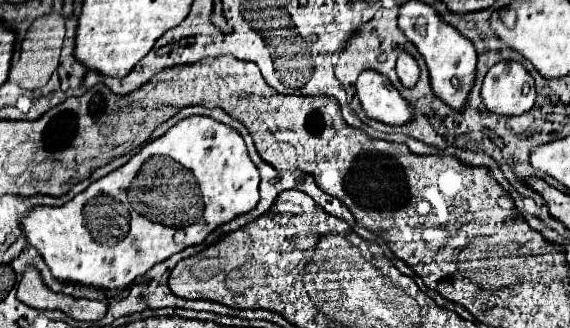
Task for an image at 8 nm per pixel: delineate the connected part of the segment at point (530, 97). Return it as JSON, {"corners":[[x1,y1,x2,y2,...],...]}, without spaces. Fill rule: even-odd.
{"corners":[[498,62,484,78,482,100,494,114,520,116,534,106,534,78,520,62],[524,86,530,90,524,92]]}

